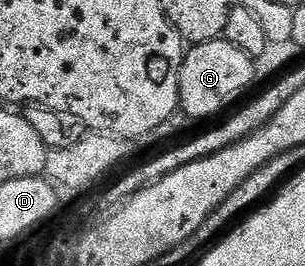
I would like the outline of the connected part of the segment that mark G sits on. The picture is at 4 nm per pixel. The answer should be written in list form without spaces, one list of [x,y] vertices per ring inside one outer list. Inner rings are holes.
[[[222,39],[191,45],[183,54],[179,76],[182,112],[191,117],[215,117],[222,109],[230,110],[236,104],[234,101],[254,83],[255,65],[256,62],[245,55],[241,47],[233,47],[233,43]]]

